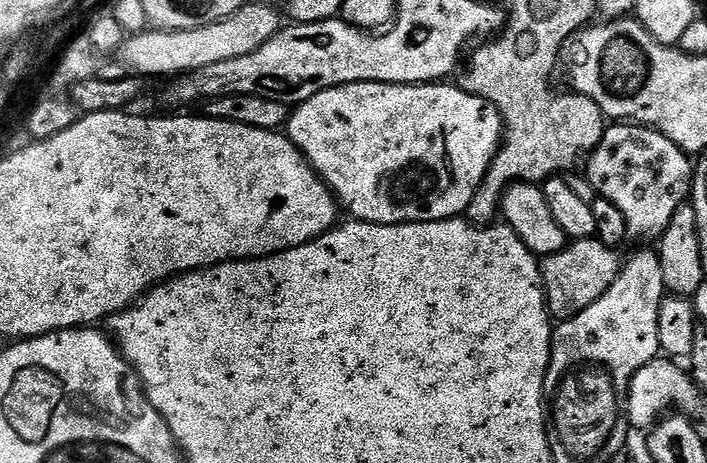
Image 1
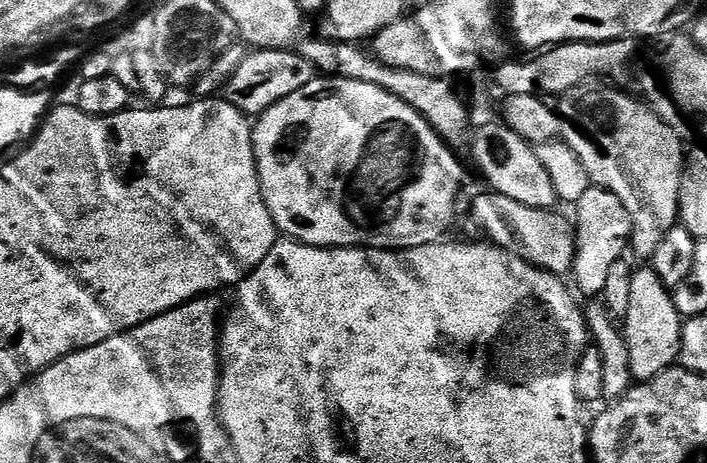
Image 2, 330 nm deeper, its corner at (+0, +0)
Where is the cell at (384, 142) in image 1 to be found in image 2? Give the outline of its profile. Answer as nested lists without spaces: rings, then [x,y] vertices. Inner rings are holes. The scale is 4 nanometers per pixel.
[[[324,76],[311,80],[298,94],[290,94],[290,98],[282,98],[270,110],[266,110],[255,121],[252,130],[252,145],[256,169],[260,179],[262,198],[270,210],[270,218],[274,218],[277,233],[299,244],[309,244],[315,248],[425,248],[428,244],[438,244],[452,228],[452,219],[456,216],[456,199],[460,196],[460,187],[464,184],[464,168],[455,151],[445,144],[442,137],[435,132],[418,114],[418,110],[410,110],[406,102],[394,98],[386,90],[378,86],[370,86],[370,82],[354,82],[337,76]]]

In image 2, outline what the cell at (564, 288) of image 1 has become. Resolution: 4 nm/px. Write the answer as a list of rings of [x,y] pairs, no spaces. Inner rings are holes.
[[[589,186],[582,198],[574,205],[576,220],[576,262],[571,275],[576,276],[575,287],[585,292],[588,298],[599,297],[605,290],[607,273],[616,260],[623,259],[630,246],[632,223],[620,199],[605,188]]]

